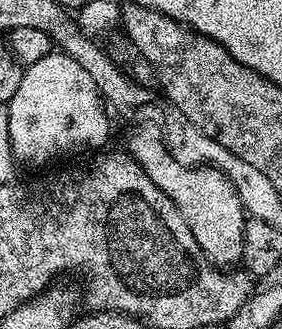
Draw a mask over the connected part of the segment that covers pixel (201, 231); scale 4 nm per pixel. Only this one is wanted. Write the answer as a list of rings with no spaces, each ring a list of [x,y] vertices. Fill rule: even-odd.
[[[158,126],[137,128],[128,137],[125,151],[137,165],[141,165],[149,181],[153,181],[153,185],[160,187],[177,205],[181,217],[185,217],[185,225],[193,229],[193,237],[197,237],[197,245],[201,245],[205,257],[220,269],[234,268],[243,258],[243,238],[248,216],[237,190],[226,176],[215,167],[181,165],[181,161],[174,159],[167,151]]]

